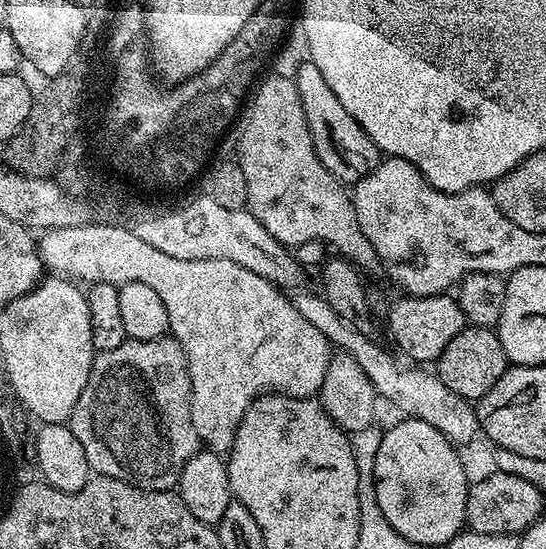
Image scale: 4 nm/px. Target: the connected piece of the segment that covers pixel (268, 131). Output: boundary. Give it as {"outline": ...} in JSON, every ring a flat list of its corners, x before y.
{"outline":[[289,76,269,77,263,81,244,102,235,122,235,160,241,166,243,179,247,179,249,212,267,227,280,245,294,247,308,241,326,241,333,251,356,265,366,278,377,279,383,273,379,255,371,239,367,239,359,227,353,198,346,186,323,167,315,151,296,80]]}

